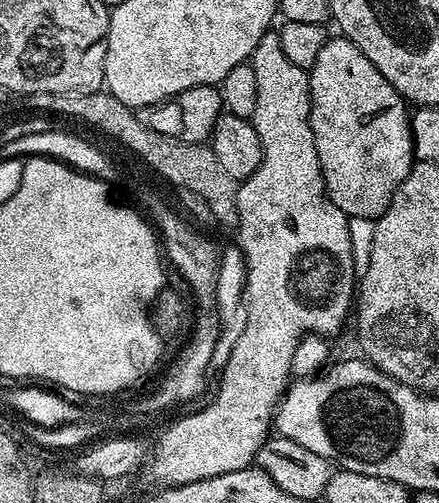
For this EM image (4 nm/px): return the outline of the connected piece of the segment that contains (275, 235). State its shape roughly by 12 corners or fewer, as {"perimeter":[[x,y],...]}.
{"perimeter":[[250,60],[270,141],[258,311],[209,407],[151,452],[156,485],[256,462],[305,335],[349,322],[348,216],[324,187],[308,71]]}

